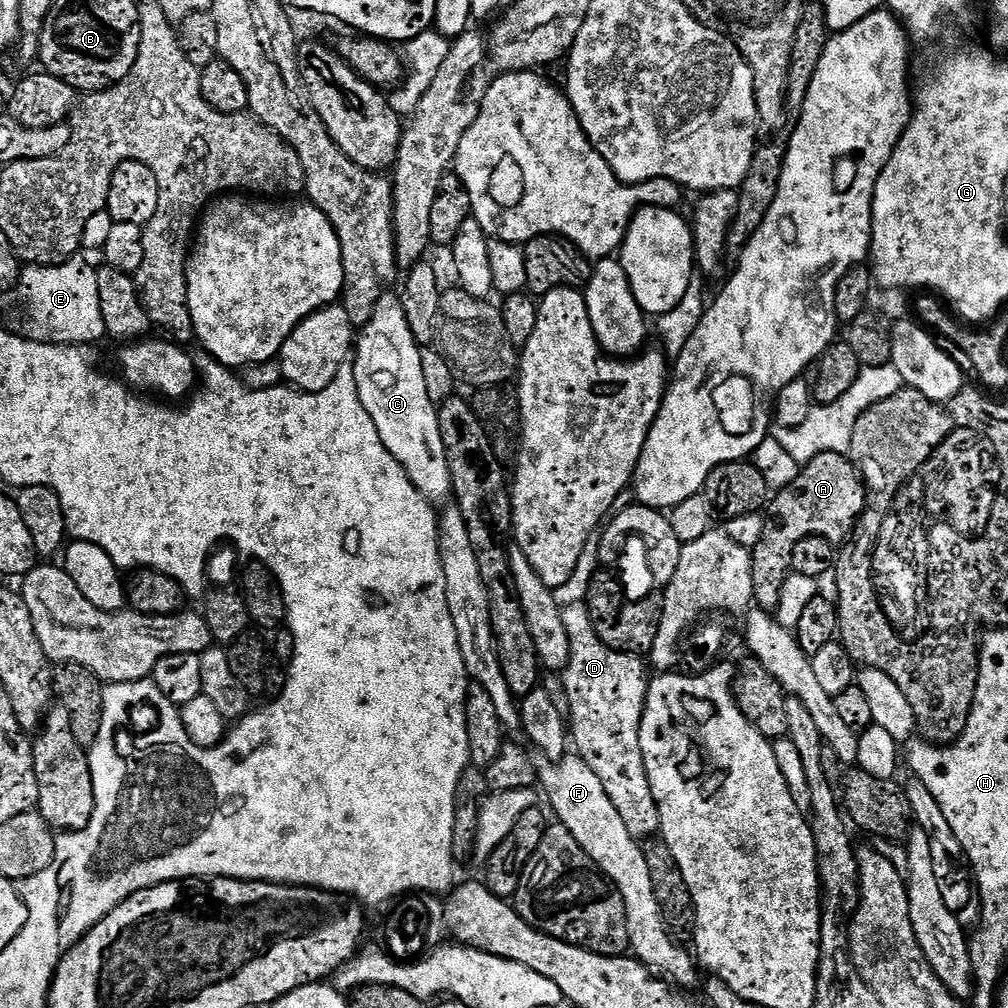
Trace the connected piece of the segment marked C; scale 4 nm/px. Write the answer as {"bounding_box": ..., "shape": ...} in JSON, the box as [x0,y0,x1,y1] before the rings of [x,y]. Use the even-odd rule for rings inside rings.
{"bounding_box":[352,294,453,502],"shape":[[[385,294],[370,322],[355,337],[352,369],[358,398],[362,398],[366,414],[374,418],[374,426],[378,426],[378,438],[390,450],[393,461],[406,470],[416,489],[429,501],[437,502],[453,495],[452,475],[440,433],[438,408],[426,394],[420,350],[403,312],[401,297]]]}

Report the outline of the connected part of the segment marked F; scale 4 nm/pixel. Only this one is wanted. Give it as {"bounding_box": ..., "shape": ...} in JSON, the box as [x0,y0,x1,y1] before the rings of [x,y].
{"bounding_box":[539,754,698,990],"shape":[[[577,754],[565,755],[563,760],[547,761],[539,771],[539,783],[547,789],[548,800],[556,814],[555,819],[563,824],[570,834],[586,850],[586,854],[600,871],[615,884],[626,902],[626,926],[631,955],[652,969],[657,977],[680,990],[692,990],[696,984],[698,964],[693,953],[676,944],[677,937],[670,931],[664,911],[660,907],[656,888],[651,882],[651,870],[647,866],[645,849],[641,841],[632,836],[615,809],[614,802],[606,792],[601,779]]]}

